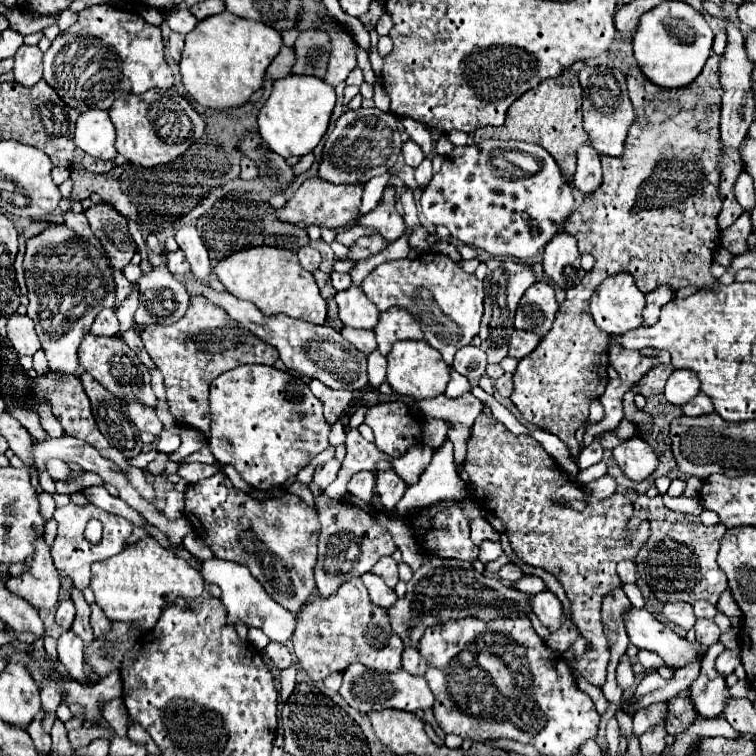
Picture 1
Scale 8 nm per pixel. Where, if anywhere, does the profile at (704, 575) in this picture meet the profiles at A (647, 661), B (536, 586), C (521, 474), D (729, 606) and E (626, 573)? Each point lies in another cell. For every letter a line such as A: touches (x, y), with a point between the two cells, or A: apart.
A: apart
B: apart
C: touches (632, 511)
D: touches (720, 595)
E: touches (636, 570)

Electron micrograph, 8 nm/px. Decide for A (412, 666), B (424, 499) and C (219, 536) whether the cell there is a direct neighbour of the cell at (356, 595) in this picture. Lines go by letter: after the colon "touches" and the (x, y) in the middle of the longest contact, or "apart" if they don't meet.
A: touches (401, 656)
B: apart
C: touches (306, 603)

